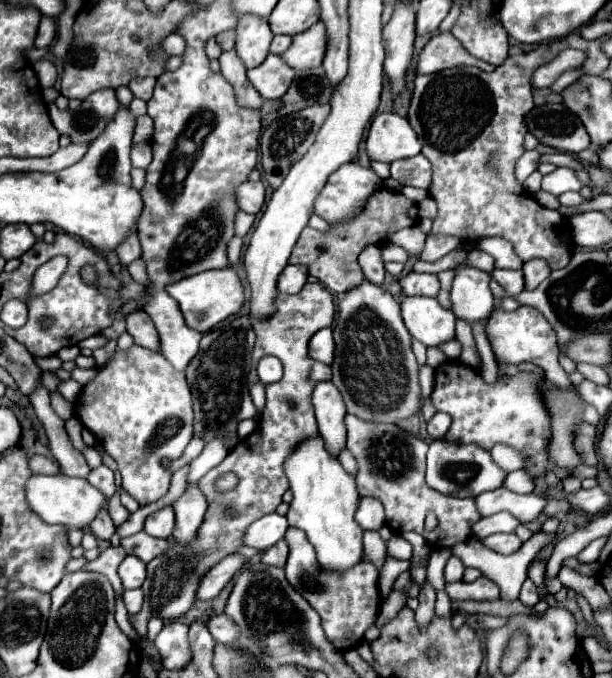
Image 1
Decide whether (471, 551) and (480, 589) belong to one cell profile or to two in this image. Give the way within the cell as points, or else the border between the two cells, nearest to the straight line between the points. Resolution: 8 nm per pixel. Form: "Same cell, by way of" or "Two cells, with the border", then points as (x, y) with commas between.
Two cells, with the border (482, 577), (486, 577), (486, 579), (491, 579), (494, 583), (496, 583), (496, 585), (498, 585), (498, 587), (500, 588), (500, 597)

